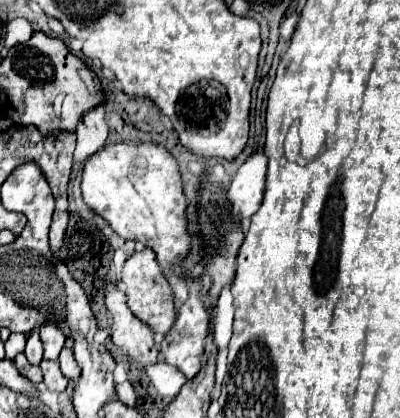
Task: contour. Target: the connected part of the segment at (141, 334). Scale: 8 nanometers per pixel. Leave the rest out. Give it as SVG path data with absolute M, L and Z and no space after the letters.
M114 284L106 286L106 308L114 318L112 342L138 364L156 364L158 350L152 340L154 332L130 312L126 306L126 294L120 292Z

